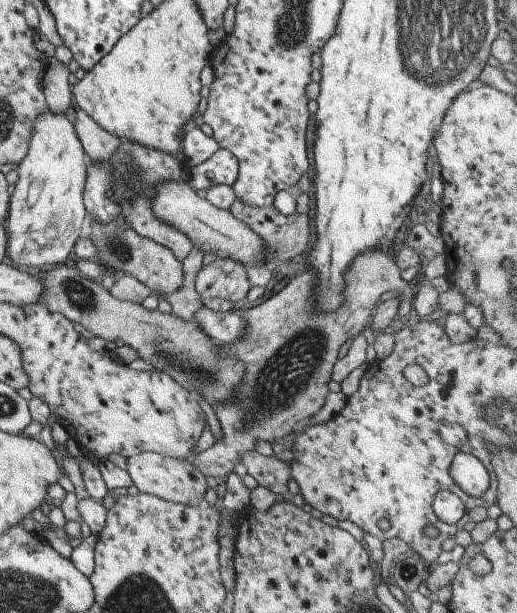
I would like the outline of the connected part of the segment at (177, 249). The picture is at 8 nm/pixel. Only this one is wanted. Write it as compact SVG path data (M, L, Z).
M119 138L119 149L107 161L92 163L88 161L83 190L83 205L86 214L96 222L110 222L118 215L122 215L127 223L144 238L165 246L181 262L192 248L189 238L185 234L174 230L171 226L160 222L151 211L153 186L158 181L187 180L191 168L185 164L185 156L179 149L176 155L167 155L159 150L131 143Z

